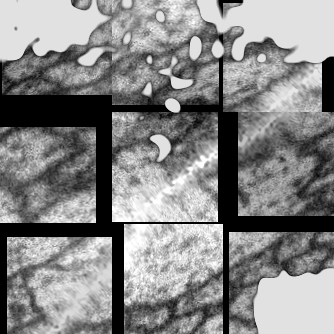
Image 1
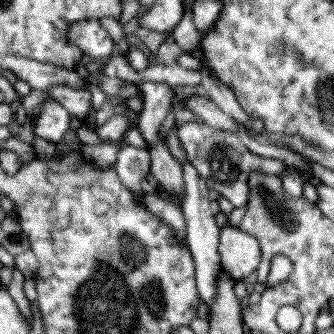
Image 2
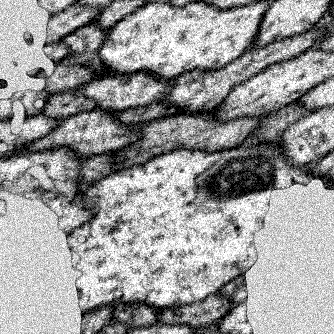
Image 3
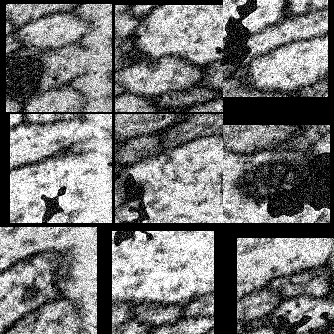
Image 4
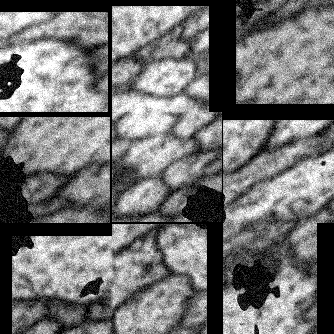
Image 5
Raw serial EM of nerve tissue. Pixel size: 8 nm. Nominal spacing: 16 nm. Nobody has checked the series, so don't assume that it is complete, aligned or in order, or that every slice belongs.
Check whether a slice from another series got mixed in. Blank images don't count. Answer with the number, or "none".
2

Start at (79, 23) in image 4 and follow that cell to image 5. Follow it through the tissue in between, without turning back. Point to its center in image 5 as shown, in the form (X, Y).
(146, 121)

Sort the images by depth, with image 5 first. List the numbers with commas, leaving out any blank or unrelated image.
5, 1, 3, 4

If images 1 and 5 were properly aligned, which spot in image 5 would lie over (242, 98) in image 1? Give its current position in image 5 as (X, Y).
(323, 202)

